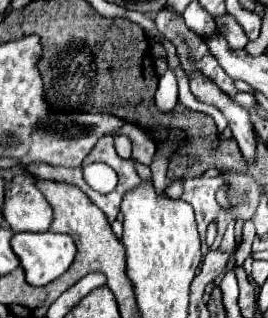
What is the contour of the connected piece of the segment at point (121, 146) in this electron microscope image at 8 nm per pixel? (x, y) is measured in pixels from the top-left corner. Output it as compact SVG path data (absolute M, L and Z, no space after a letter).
M116 135L114 137L114 145L116 145L116 153L124 159L130 159L132 155L132 141L126 135Z

